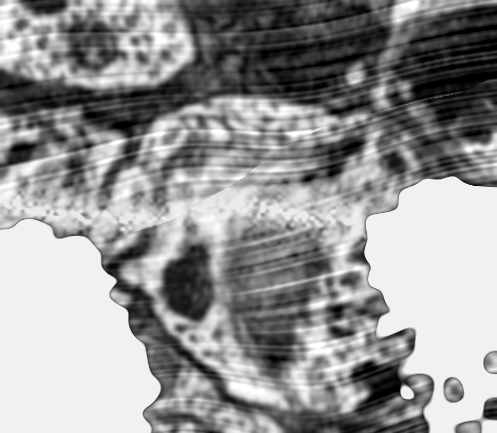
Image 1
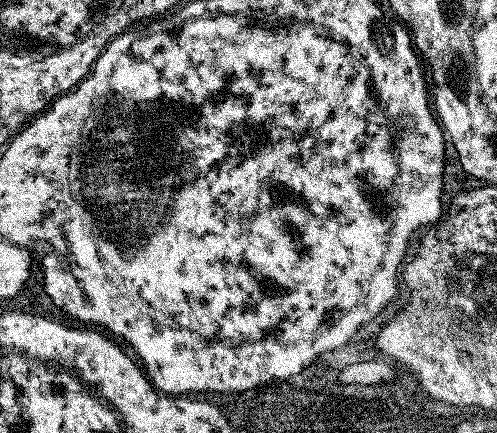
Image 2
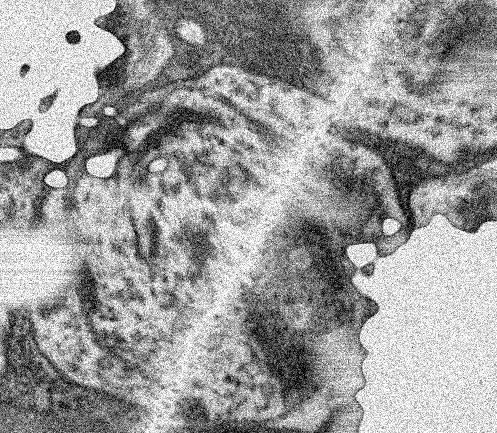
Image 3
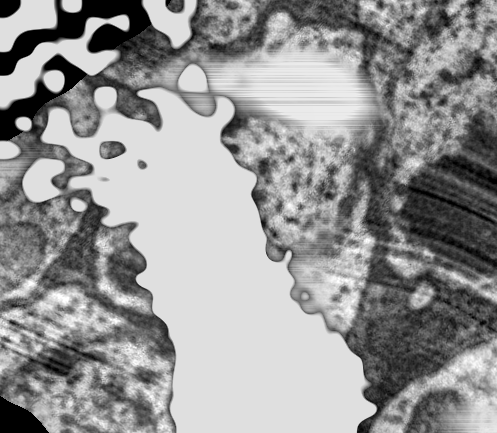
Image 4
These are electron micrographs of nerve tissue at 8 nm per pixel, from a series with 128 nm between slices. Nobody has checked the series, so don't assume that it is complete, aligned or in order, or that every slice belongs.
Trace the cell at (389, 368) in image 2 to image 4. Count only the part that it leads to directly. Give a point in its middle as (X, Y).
(423, 294)

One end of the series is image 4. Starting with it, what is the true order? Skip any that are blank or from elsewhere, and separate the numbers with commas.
4, 1, 3, 2

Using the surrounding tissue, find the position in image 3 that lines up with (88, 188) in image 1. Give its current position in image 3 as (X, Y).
(425, 210)

